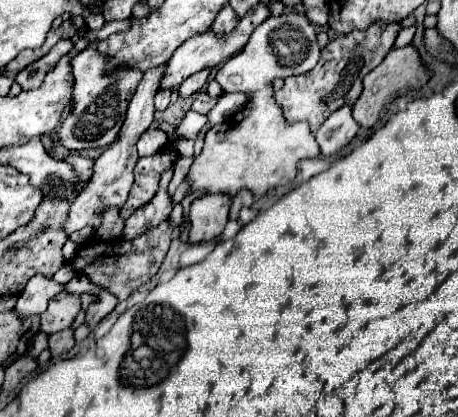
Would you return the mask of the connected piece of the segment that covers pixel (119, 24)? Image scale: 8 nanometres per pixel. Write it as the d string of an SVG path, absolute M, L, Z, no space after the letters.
M130 18L123 21L110 21L106 22L104 26L96 32L88 30L84 38L91 42L91 40L104 40L113 33L126 31L130 28Z

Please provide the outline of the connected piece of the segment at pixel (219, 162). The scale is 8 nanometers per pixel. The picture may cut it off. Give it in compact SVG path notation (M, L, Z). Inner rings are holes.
M303 12L271 16L255 28L245 48L231 56L215 74L215 80L225 92L247 92L253 98L233 120L217 124L207 132L203 150L193 160L187 174L191 186L189 194L205 190L205 194L229 194L233 198L239 190L249 190L255 198L261 198L273 186L291 184L301 160L319 156L315 136L309 132L307 124L285 124L271 88L273 78L309 72L317 60L317 32Z

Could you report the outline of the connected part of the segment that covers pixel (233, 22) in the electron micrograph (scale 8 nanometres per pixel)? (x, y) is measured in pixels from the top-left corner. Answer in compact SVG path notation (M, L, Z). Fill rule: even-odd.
M227 4L225 8L221 8L221 12L217 14L217 18L215 18L215 22L213 22L213 26L211 26L211 30L215 32L215 36L217 38L223 38L223 36L227 36L227 34L231 34L233 32L233 28L237 26L237 16L235 16L235 12L233 12L233 8Z

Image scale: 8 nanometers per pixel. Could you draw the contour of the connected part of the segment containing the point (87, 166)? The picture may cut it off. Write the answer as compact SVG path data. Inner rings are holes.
M69 156L67 162L73 162L73 166L77 166L77 174L79 180L85 184L93 172L93 160L91 158L81 158L81 156Z

